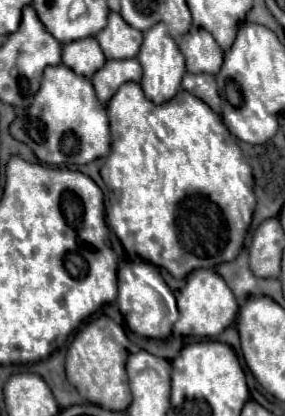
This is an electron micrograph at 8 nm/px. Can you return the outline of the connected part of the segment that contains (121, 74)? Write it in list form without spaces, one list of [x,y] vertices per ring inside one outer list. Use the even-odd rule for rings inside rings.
[[[136,58],[128,60],[108,60],[98,74],[94,74],[92,84],[96,88],[96,94],[102,104],[108,104],[108,100],[114,96],[114,92],[124,82],[140,82],[142,78],[142,66]]]

